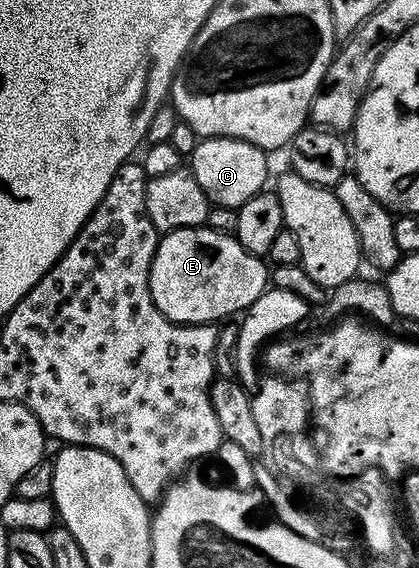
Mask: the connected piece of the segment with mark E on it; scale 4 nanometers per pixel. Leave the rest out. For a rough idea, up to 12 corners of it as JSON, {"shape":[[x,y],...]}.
{"shape":[[207,225],[161,234],[150,297],[171,323],[247,311],[270,267]]}

